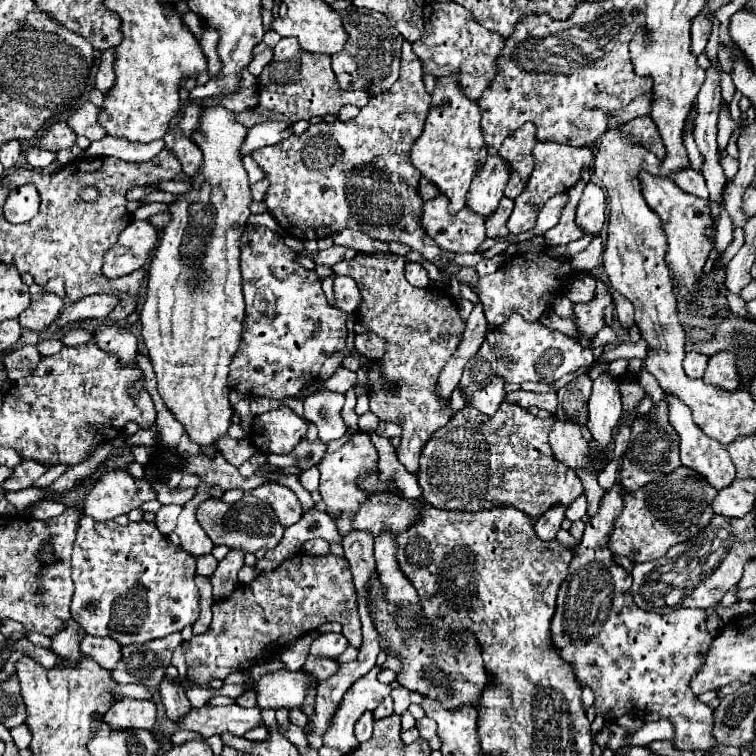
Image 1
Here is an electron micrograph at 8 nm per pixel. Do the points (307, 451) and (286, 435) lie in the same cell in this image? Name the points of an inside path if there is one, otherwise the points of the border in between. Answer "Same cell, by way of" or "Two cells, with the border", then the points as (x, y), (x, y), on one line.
Two cells, with the border (268, 455), (271, 453), (279, 455), (290, 454), (290, 452), (293, 452), (294, 448), (297, 447), (298, 444), (302, 443), (302, 440), (306, 439)

